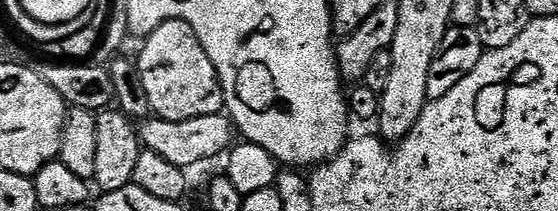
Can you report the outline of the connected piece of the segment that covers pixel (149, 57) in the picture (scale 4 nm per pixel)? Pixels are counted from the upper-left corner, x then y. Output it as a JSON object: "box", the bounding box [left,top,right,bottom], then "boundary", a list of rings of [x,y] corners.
{"box":[135,21,225,121],"boundary":[[[166,21],[143,40],[140,59],[135,60],[151,110],[166,121],[190,121],[190,117],[210,117],[225,110],[224,90],[218,73],[206,57],[194,29],[186,21]]]}

